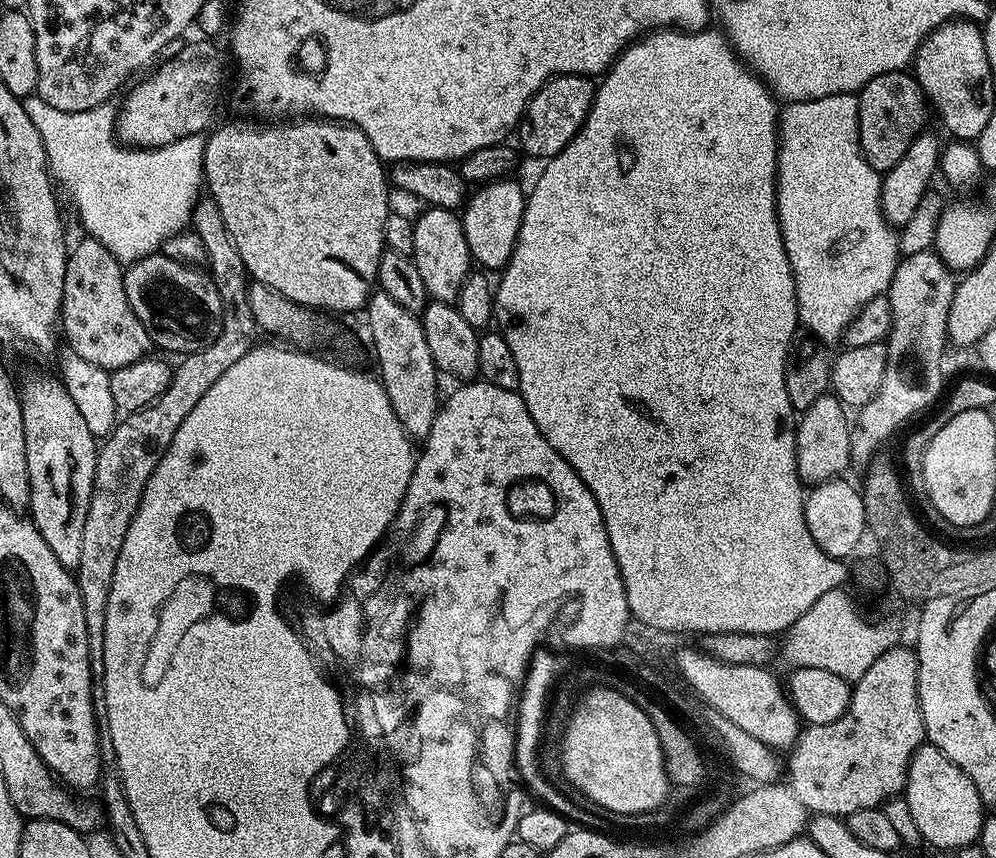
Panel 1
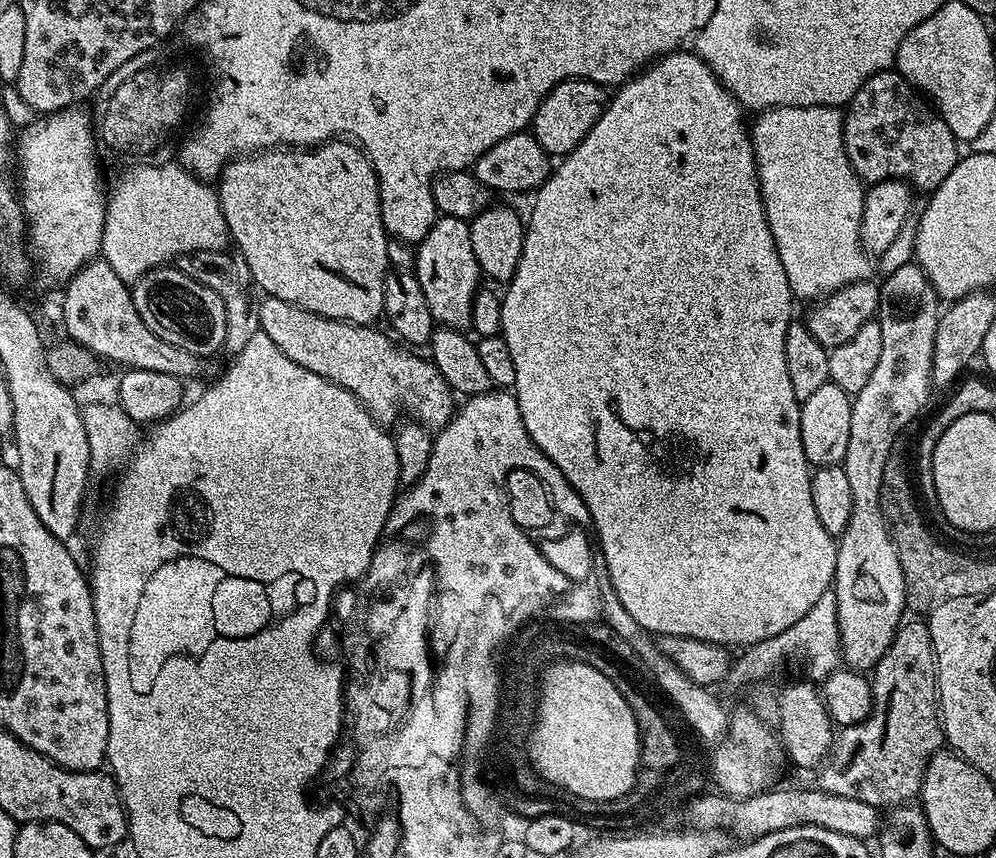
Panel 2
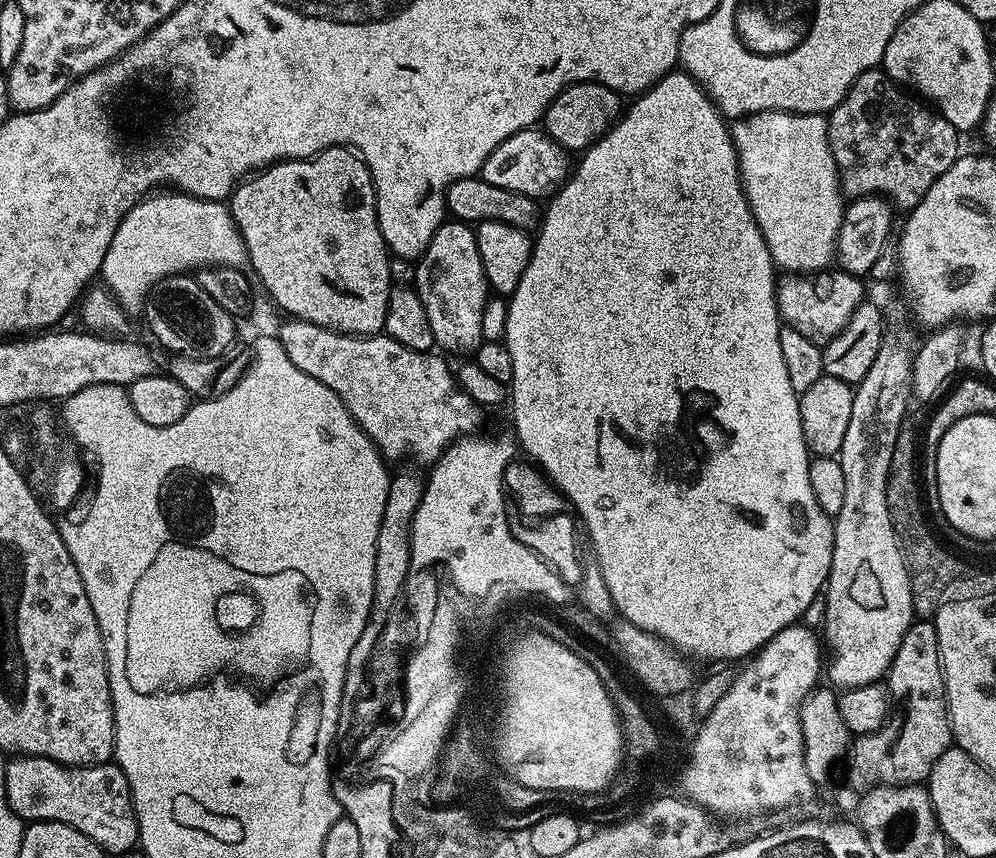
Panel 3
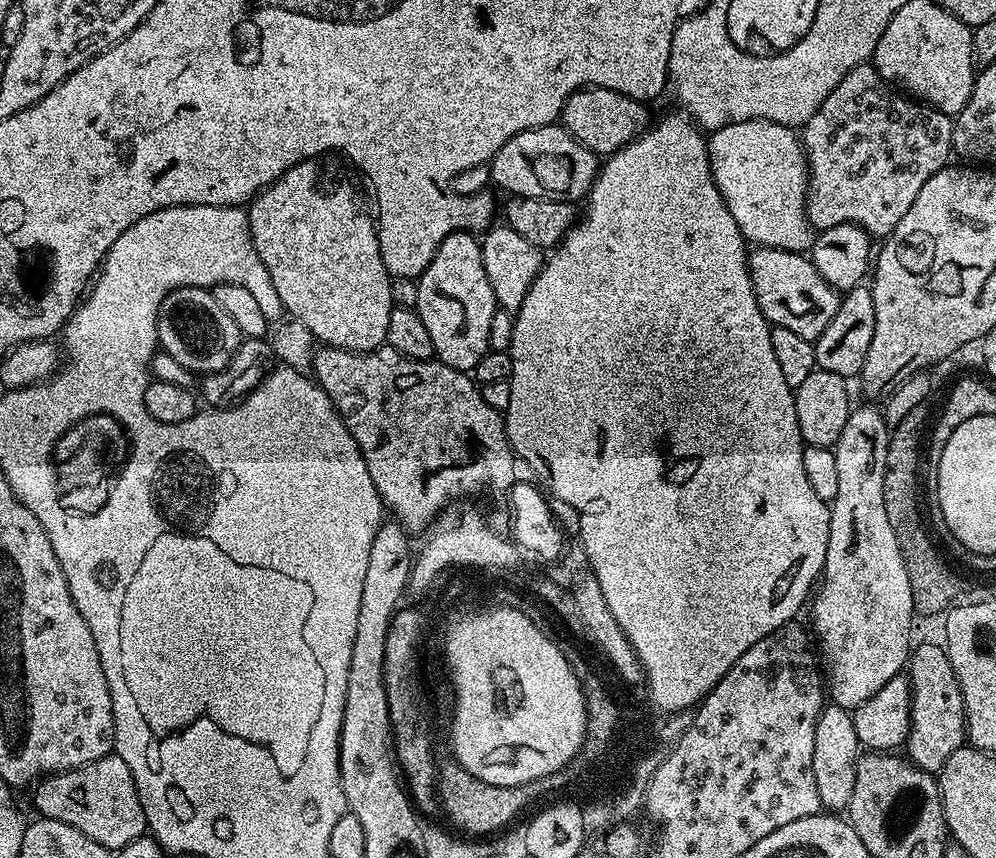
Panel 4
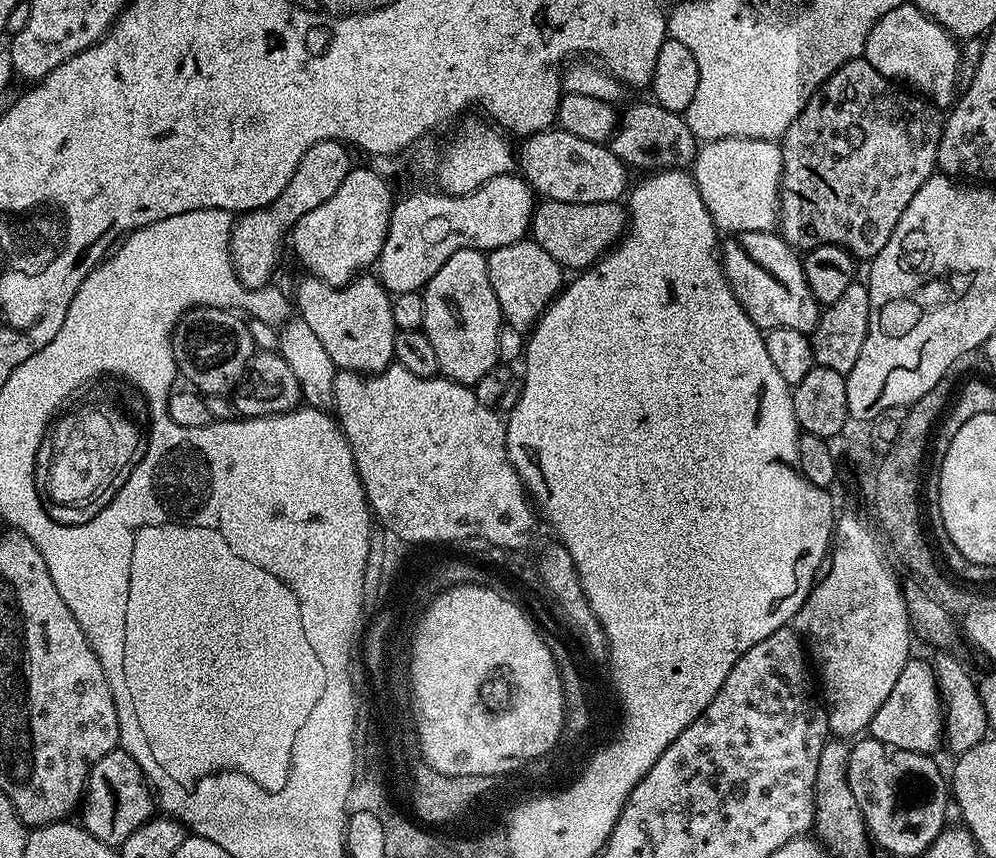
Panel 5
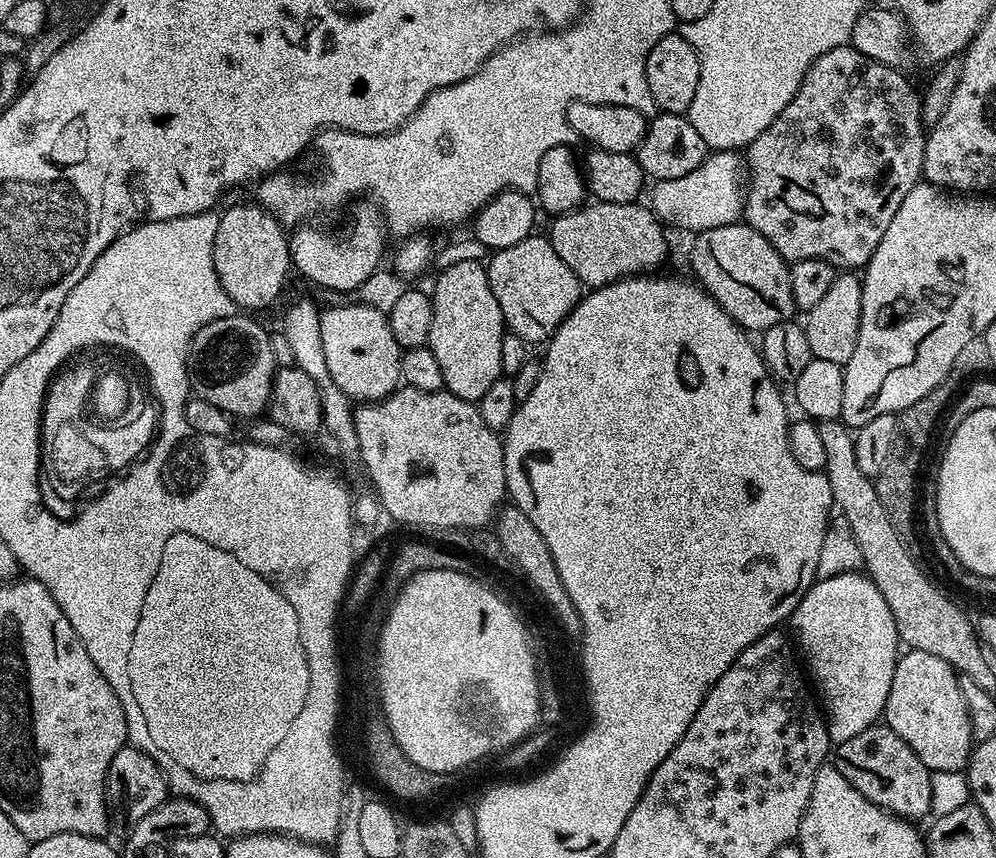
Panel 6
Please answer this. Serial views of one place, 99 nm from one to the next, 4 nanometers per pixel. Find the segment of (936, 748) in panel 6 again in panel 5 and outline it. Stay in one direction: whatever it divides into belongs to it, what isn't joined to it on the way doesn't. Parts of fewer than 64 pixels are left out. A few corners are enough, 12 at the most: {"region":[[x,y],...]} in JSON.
{"region":[[927,659],[902,666],[867,731],[932,754],[944,703]]}

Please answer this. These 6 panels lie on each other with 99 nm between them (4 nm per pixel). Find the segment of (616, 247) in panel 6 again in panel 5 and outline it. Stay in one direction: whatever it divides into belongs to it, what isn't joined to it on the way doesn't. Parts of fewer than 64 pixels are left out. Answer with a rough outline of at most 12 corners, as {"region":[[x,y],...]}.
{"region":[[541,199],[530,239],[583,270],[625,231],[619,203]]}

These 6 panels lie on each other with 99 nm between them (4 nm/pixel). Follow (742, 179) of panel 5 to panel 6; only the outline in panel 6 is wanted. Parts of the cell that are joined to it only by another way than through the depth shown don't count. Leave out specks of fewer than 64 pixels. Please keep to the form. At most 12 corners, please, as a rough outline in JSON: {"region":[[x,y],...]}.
{"region":[[713,151],[651,185],[650,207],[689,234],[735,224],[742,156]]}

